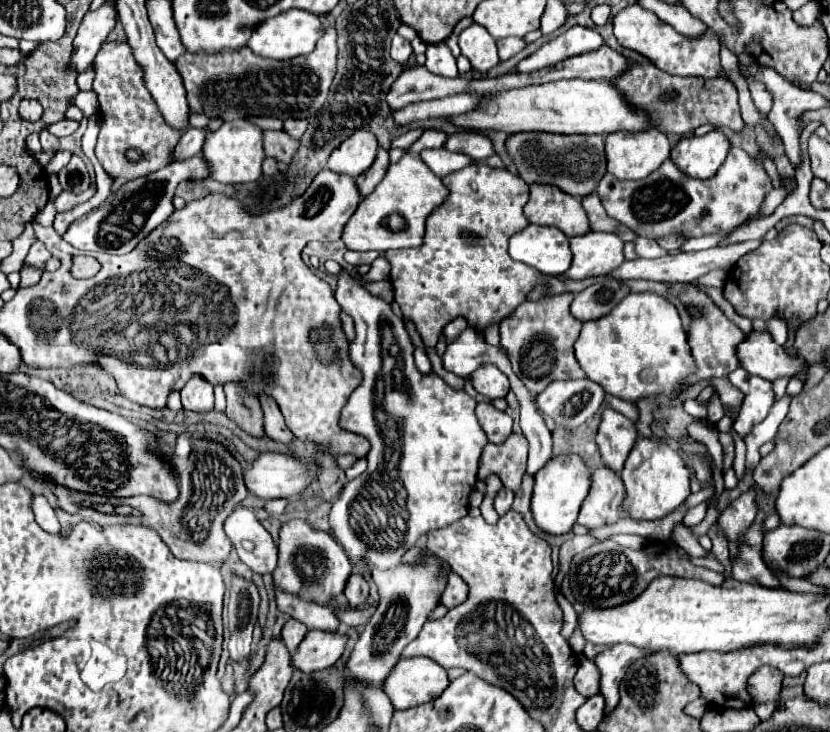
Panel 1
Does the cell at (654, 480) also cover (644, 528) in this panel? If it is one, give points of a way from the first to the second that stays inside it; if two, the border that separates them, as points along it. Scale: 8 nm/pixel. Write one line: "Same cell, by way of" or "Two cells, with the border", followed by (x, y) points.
Two cells, with the border (629, 518), (656, 520), (666, 516), (669, 512), (675, 510), (679, 504), (686, 501)

